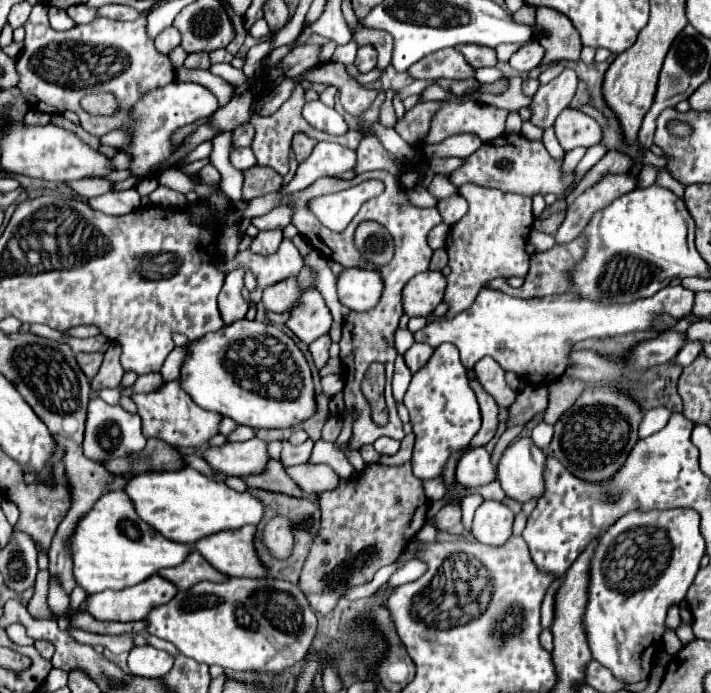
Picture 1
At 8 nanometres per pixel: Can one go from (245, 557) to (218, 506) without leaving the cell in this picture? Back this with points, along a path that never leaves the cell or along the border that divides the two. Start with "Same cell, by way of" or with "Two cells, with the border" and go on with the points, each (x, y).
Two cells, with the border (193, 546), (199, 539), (204, 539), (207, 535), (214, 535), (221, 531), (237, 530), (250, 524), (256, 526)

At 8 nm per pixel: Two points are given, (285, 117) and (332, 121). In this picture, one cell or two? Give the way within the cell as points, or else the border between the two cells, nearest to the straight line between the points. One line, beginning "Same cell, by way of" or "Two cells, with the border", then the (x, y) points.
Two cells, with the border (306, 103), (304, 104), (302, 114), (303, 117), (310, 123), (311, 126), (313, 126), (315, 129), (319, 131), (323, 131), (333, 136), (341, 136)

